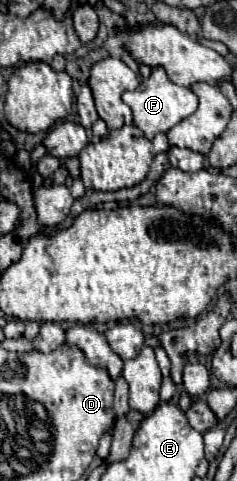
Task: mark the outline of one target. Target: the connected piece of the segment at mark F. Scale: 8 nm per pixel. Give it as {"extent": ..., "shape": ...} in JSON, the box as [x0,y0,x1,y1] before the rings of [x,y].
{"extent":[123,67,197,139],"shape":[[[153,67],[149,79],[143,79],[135,91],[123,93],[123,101],[131,107],[133,121],[147,135],[147,139],[153,139],[155,133],[167,133],[173,125],[197,109],[197,95],[189,87],[173,83],[163,67]]]}

